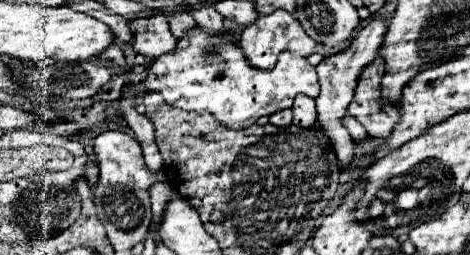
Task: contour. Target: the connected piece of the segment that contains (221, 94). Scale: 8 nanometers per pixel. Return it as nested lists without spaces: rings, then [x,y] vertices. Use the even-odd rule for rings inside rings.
[[[198,25],[178,39],[172,53],[166,53],[148,65],[148,75],[136,85],[136,89],[138,93],[156,91],[168,105],[184,111],[208,111],[220,121],[220,125],[234,131],[254,125],[258,117],[292,107],[298,93],[314,97],[320,91],[318,75],[304,57],[284,51],[280,53],[276,69],[256,69],[244,57],[238,41],[234,41],[234,31],[212,35]]]

